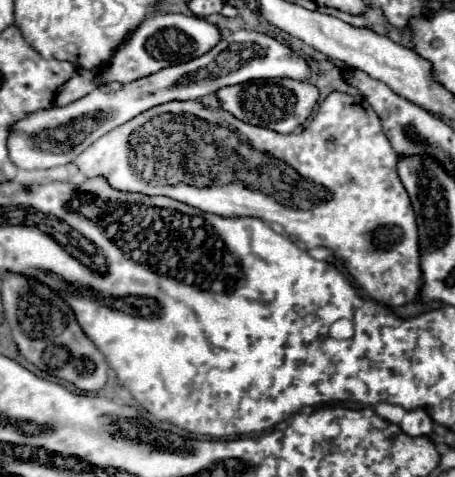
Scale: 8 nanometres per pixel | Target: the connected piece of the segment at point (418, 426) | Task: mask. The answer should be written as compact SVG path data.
M424 408L406 412L406 416L400 422L400 428L408 436L428 436L432 432L432 426L434 426L434 420L430 418L430 414Z

